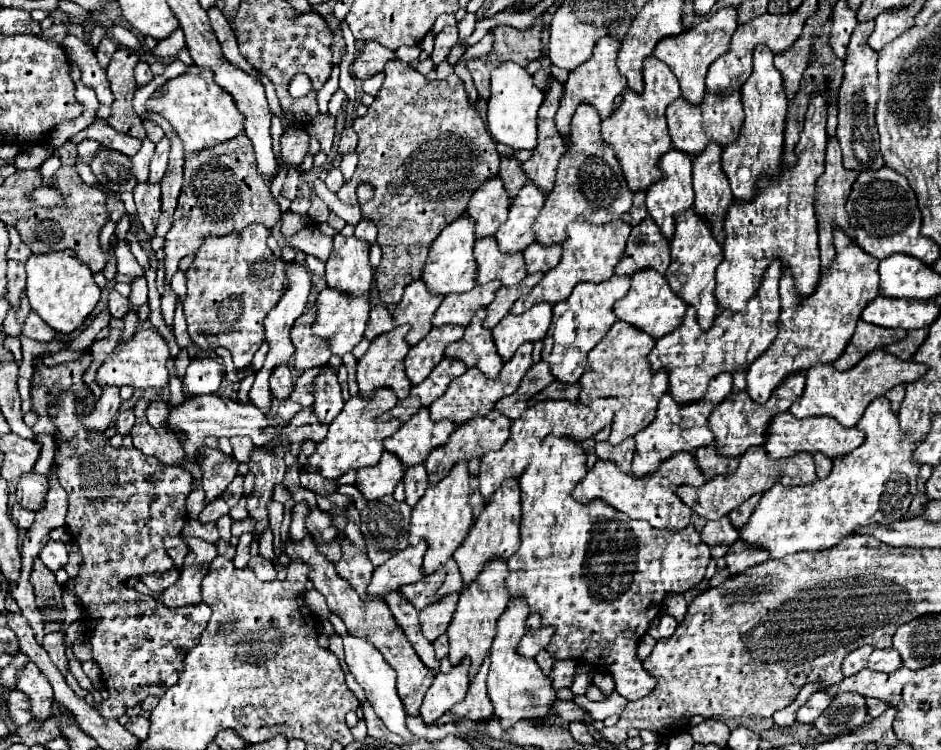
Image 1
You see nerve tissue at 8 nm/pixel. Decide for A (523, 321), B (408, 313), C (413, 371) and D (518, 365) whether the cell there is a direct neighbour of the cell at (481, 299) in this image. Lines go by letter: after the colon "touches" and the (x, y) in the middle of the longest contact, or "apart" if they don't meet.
A: apart
B: touches (436, 311)
C: touches (449, 324)
D: apart

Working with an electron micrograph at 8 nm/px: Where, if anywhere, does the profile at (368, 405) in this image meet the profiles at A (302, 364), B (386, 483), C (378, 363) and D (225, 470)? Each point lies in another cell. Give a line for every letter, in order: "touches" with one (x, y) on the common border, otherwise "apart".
A: apart
B: touches (373, 464)
C: touches (377, 389)
D: apart

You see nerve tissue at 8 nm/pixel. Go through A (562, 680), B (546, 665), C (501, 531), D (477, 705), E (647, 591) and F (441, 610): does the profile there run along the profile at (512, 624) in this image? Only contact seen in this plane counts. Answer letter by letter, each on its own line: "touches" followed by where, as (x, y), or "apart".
A: touches (551, 683)
B: touches (540, 668)
C: apart
D: touches (486, 685)
E: touches (523, 599)
F: apart

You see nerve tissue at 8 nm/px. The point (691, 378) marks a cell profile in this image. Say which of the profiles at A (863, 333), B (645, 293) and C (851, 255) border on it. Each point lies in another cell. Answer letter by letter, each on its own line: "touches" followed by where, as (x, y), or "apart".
A: apart
B: touches (675, 328)
C: touches (777, 320)

